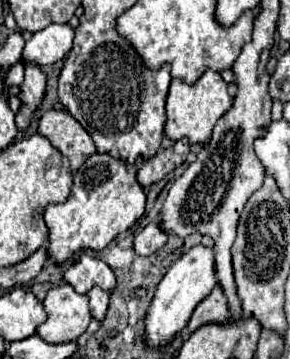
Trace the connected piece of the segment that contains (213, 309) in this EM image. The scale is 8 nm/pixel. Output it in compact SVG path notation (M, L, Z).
M215 286L213 292L199 302L199 306L193 310L193 316L187 324L189 332L195 332L197 328L205 326L205 324L227 324L231 318L229 314L229 306L227 306L227 298L221 290L221 286Z

